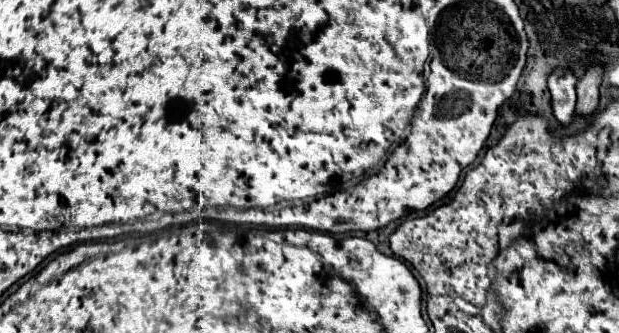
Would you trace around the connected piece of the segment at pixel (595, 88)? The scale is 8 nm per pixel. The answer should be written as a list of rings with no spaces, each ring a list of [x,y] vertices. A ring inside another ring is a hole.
[[[589,67],[577,83],[577,109],[575,113],[589,115],[599,103],[599,85],[603,79],[603,67]]]

